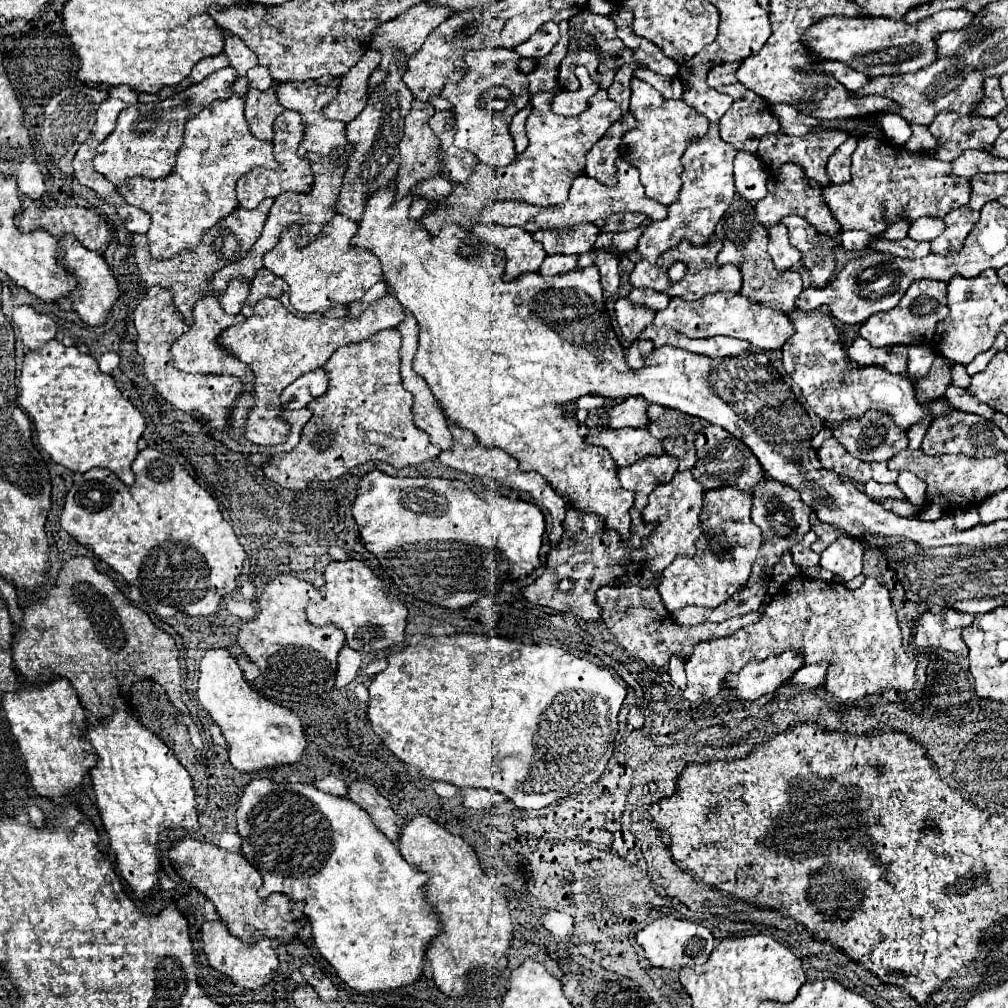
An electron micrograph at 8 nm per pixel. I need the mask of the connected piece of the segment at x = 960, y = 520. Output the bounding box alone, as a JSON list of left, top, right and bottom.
[954,506,980,530]

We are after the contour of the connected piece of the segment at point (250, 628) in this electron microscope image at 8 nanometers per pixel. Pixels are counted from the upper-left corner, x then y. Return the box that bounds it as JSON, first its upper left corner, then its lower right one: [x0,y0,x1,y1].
[238,574,344,716]

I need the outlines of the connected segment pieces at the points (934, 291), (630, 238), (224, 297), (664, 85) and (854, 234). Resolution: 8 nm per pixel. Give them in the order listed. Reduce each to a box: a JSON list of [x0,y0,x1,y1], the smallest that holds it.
[[860,280,948,348],[612,217,652,253],[216,278,250,314],[634,68,684,100],[842,230,868,250]]

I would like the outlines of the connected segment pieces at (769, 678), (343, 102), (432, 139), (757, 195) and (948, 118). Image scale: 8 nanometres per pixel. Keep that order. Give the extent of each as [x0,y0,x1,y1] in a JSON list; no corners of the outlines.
[[726,650,802,700],[324,50,380,122],[396,100,444,200],[734,152,770,202],[928,112,1002,162]]

